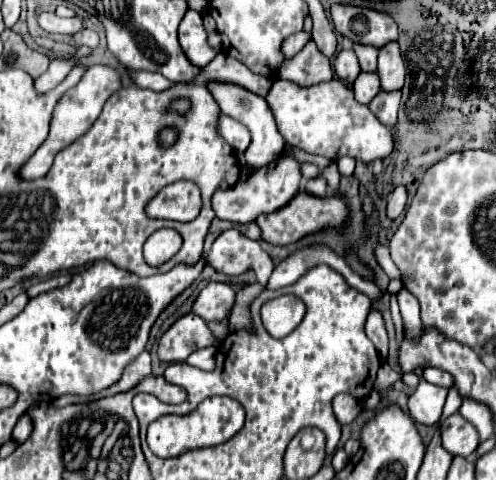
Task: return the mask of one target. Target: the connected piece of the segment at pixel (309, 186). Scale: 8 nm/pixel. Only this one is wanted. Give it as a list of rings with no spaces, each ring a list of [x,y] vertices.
[[[322,177],[318,179],[310,179],[306,185],[304,185],[304,191],[314,195],[314,197],[326,197],[326,181]]]

